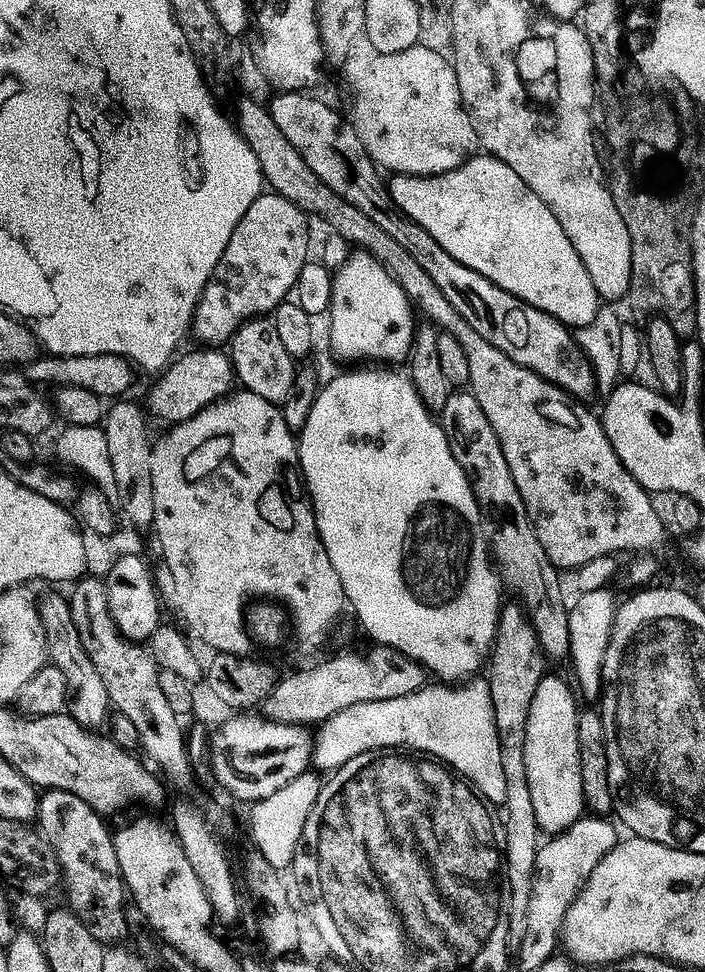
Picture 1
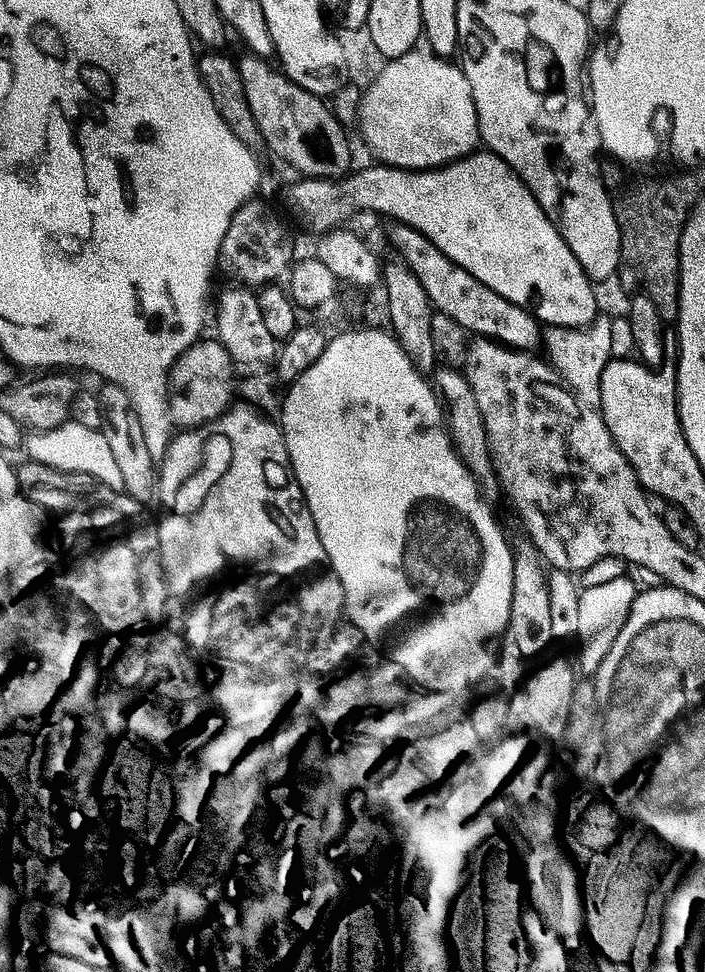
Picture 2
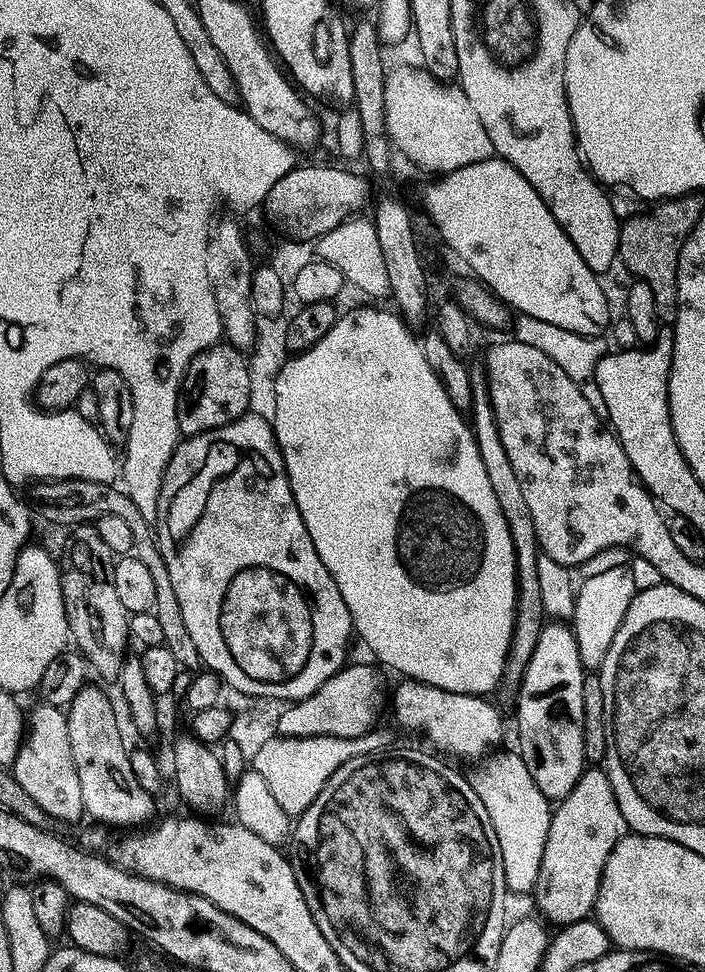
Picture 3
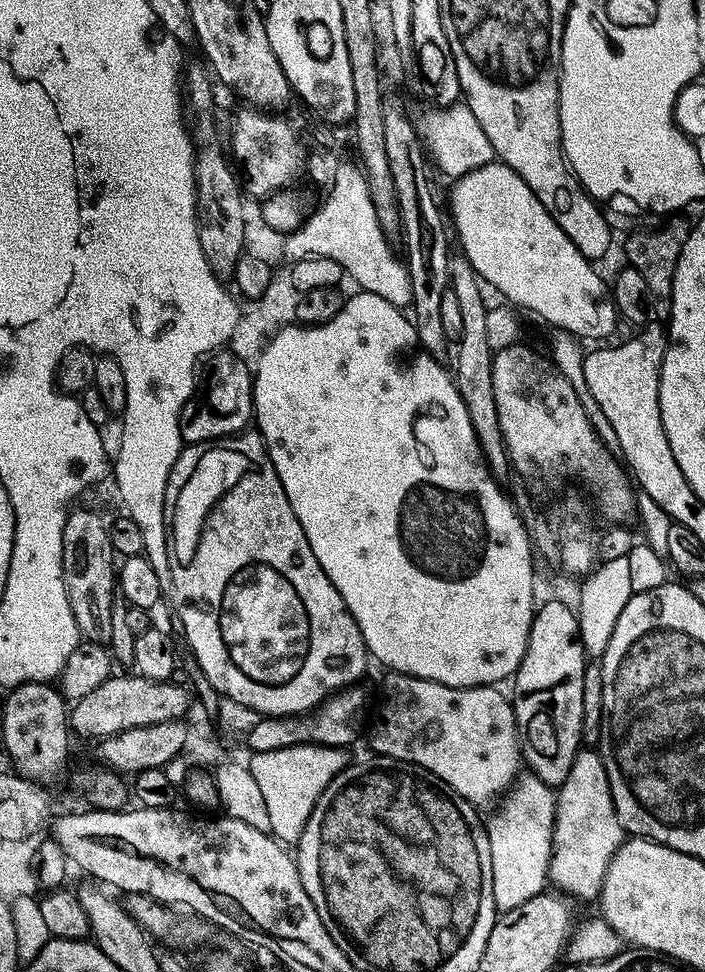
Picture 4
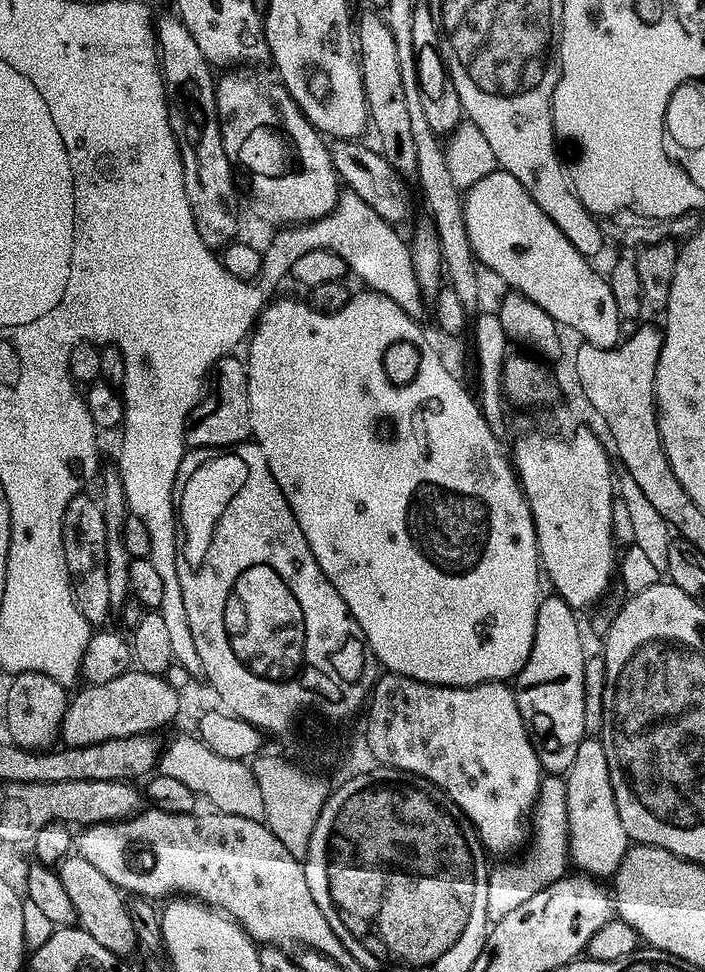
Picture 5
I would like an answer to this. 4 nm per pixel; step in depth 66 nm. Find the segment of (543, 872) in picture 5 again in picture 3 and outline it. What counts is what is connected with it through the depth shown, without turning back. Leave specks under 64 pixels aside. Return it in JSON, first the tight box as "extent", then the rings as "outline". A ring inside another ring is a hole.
{"extent":[478,755,553,893],"outline":[[[519,755],[508,756],[496,764],[497,776],[484,776],[478,780],[478,791],[498,834],[498,842],[504,859],[509,893],[535,893],[540,878],[540,867],[552,825],[553,801],[538,790],[532,771]]]}

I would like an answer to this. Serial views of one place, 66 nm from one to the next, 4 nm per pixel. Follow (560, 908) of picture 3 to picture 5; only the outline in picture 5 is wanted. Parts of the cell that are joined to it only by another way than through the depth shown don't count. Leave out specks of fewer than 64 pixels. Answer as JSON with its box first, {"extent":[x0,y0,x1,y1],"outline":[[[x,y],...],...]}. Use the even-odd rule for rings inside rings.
{"extent":[566,738,630,878],"outline":[[[586,738],[582,746],[578,746],[578,755],[574,758],[574,766],[566,774],[566,791],[568,794],[568,850],[570,860],[576,864],[581,873],[593,878],[615,877],[626,858],[630,841],[626,834],[626,826],[622,826],[622,814],[618,814],[618,802],[614,798],[614,786],[610,778],[610,762],[606,758],[603,739]]]}

